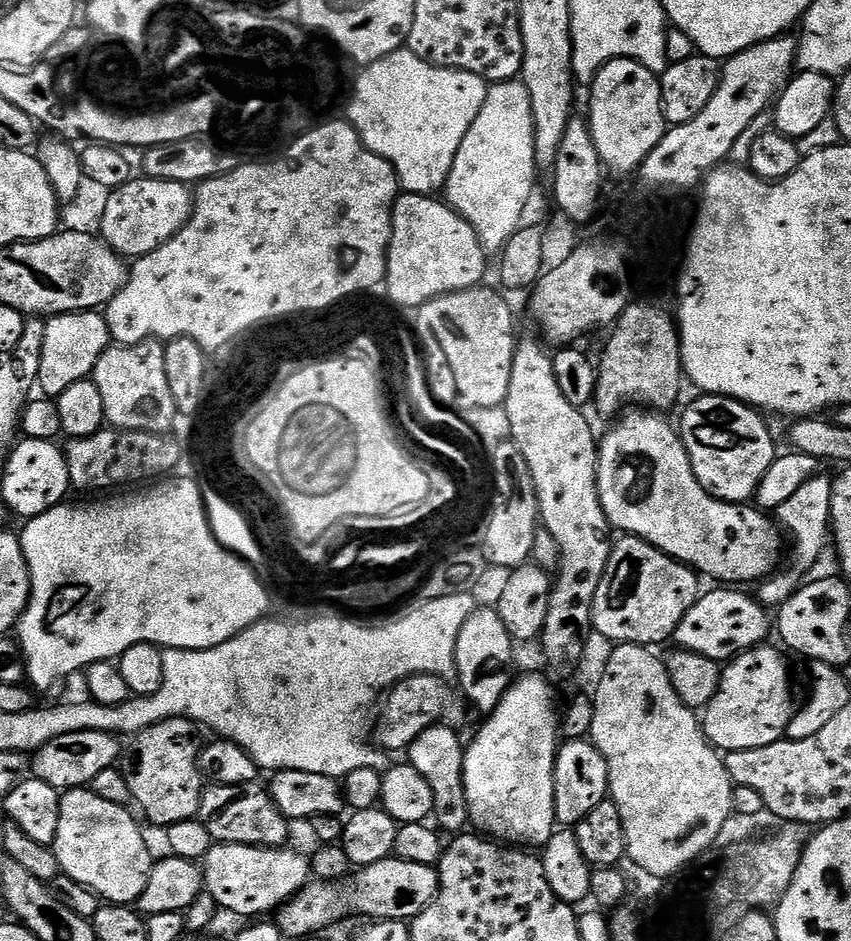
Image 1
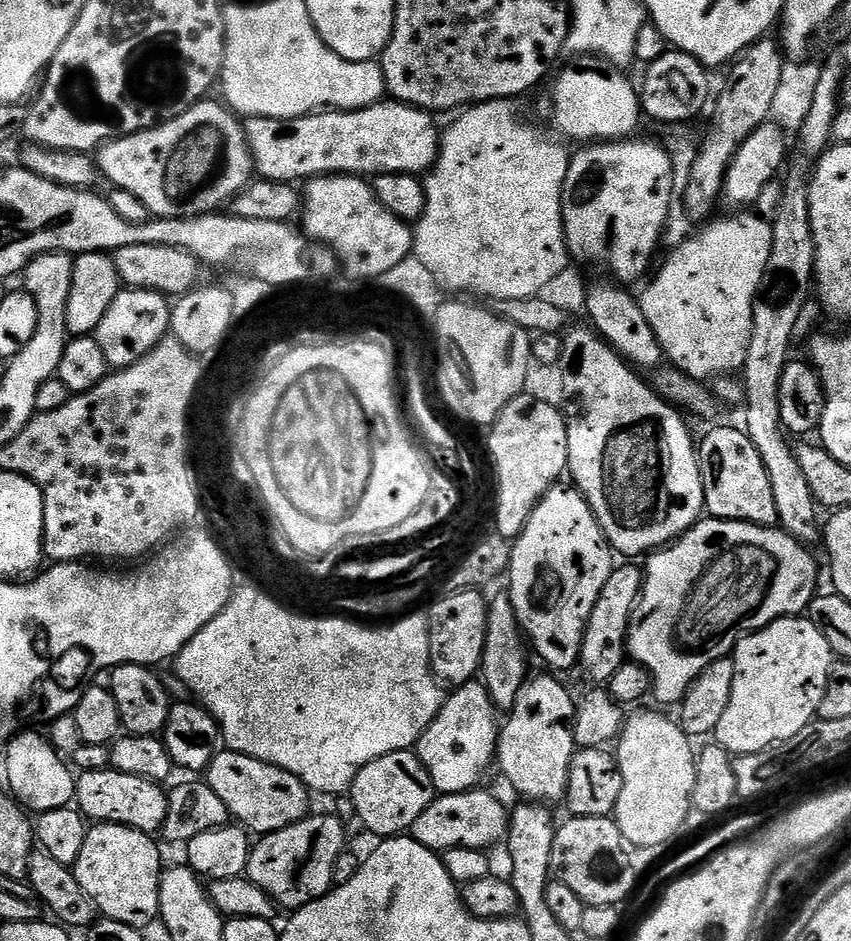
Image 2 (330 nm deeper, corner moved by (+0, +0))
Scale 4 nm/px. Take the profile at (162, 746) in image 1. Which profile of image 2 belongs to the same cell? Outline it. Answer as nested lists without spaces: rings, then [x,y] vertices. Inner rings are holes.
[[[115,770],[80,772],[75,777],[74,804],[89,821],[102,824],[121,824],[139,832],[156,834],[163,829],[168,809],[168,792],[157,781],[122,774]]]

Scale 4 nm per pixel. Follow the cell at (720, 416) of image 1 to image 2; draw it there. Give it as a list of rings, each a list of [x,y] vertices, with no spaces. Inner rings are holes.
[[[739,427],[736,428],[716,428],[713,432],[705,434],[704,441],[699,441],[698,455],[700,458],[700,476],[704,479],[704,507],[707,515],[718,520],[744,520],[747,524],[775,525],[778,521],[778,506],[774,506],[774,490],[770,490],[770,478],[766,474],[766,466],[762,466],[762,458],[754,446],[754,442],[750,442],[748,433],[741,430]]]

